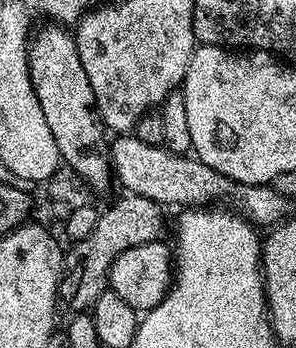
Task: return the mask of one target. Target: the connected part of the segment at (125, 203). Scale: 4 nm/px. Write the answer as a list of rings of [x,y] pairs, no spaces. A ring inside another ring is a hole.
[[[122,194],[122,199],[117,199],[110,205],[106,211],[102,210],[98,214],[95,221],[95,229],[91,229],[91,233],[87,233],[87,237],[76,240],[72,244],[73,247],[64,252],[63,270],[61,272],[61,281],[59,284],[59,299],[62,304],[65,303],[70,307],[70,312],[85,313],[92,308],[95,301],[99,301],[99,297],[109,286],[109,270],[115,261],[115,257],[119,257],[119,253],[123,253],[127,249],[131,249],[135,245],[143,245],[144,243],[156,243],[162,238],[161,230],[165,227],[165,215],[162,204],[151,201],[147,197],[139,197],[138,195]]]

